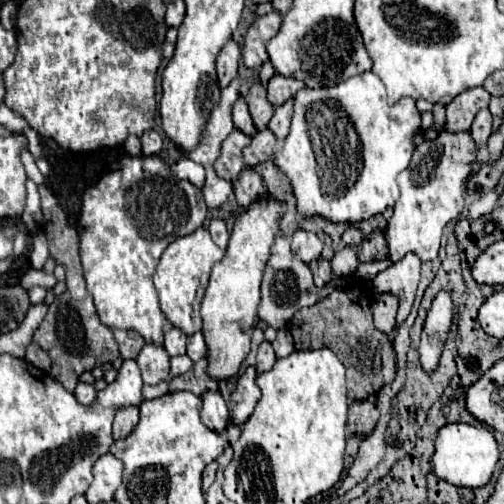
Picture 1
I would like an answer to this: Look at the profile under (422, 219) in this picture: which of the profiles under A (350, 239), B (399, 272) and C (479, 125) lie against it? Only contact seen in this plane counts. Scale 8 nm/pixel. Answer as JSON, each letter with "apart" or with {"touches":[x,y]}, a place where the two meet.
{"A":"apart","B":{"touches":[407,254]},"C":{"touches":[474,144]}}

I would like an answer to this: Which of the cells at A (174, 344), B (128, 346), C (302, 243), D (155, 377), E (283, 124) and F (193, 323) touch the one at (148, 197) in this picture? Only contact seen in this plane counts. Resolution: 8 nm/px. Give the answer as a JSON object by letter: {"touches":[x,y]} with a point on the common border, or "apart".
{"A":{"touches":[163,336]},"B":{"touches":[132,330]},"C":"apart","D":{"touches":[154,343]},"E":"apart","F":{"touches":[158,265]}}

